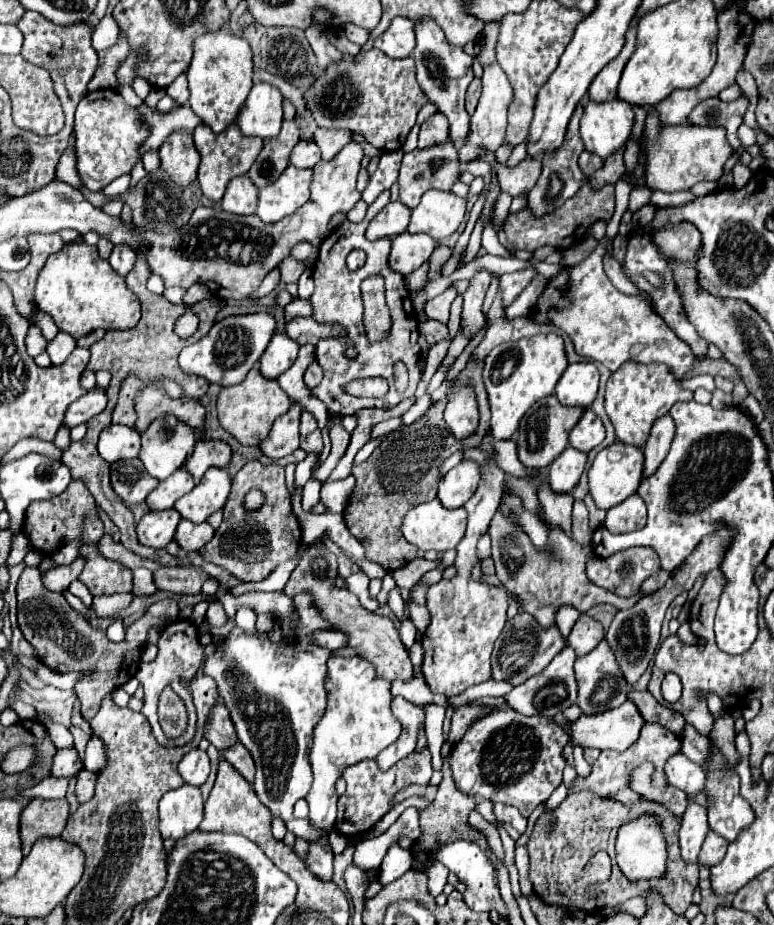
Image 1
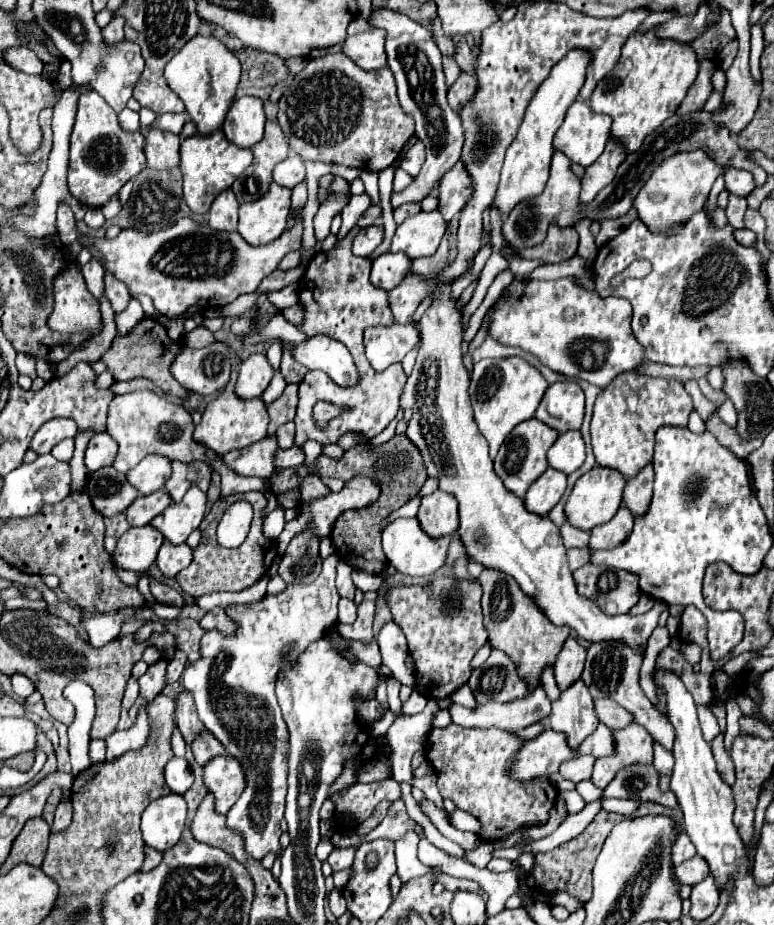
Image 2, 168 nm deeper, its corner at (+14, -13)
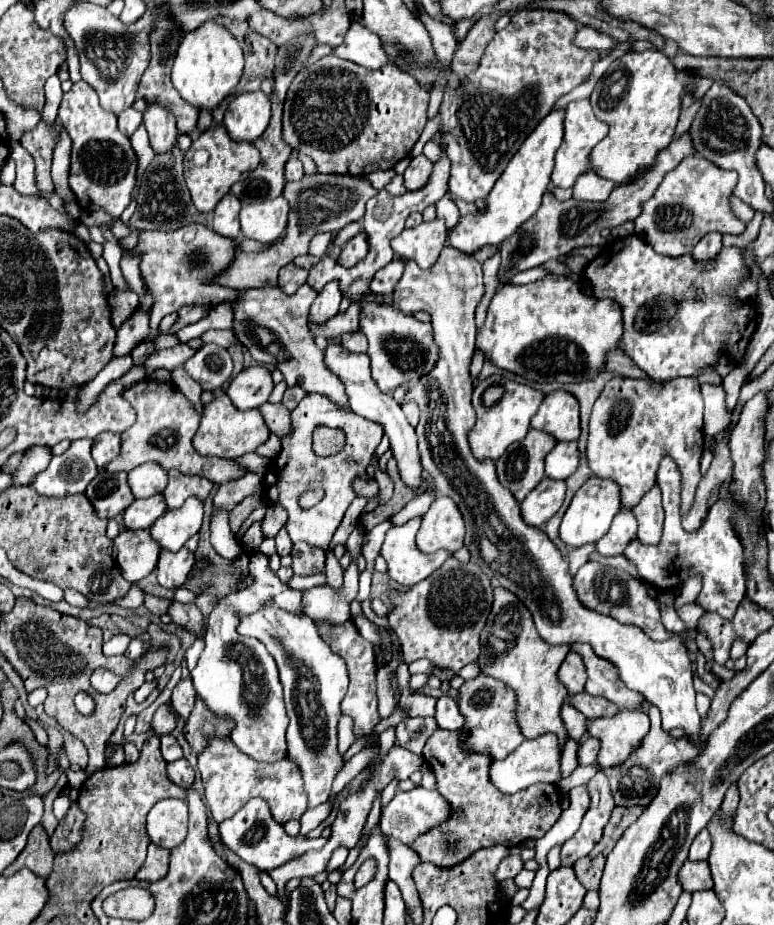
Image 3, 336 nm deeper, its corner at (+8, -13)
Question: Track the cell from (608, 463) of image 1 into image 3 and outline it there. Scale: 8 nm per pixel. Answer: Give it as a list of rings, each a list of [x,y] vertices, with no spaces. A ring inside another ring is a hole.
[[[592,476],[572,498],[562,524],[560,524],[560,540],[572,548],[580,548],[584,544],[598,542],[610,528],[612,518],[620,512],[620,490],[612,480],[602,480]]]

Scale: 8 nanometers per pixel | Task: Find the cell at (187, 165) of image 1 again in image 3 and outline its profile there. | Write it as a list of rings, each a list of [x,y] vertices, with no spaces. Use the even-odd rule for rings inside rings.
[[[148,102],[146,112],[142,114],[142,124],[148,130],[150,136],[150,144],[154,148],[154,152],[170,152],[172,146],[176,144],[176,118],[170,110],[166,110],[164,106],[158,106],[156,102]]]

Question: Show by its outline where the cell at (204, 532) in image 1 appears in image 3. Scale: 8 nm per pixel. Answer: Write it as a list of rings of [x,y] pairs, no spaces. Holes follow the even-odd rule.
[[[180,548],[178,552],[162,550],[156,566],[158,584],[164,588],[180,588],[186,582],[192,566],[194,566],[194,554],[190,550],[186,548]]]

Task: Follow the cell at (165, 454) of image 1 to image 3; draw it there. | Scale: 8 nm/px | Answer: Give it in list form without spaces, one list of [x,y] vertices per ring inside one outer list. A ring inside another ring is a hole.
[[[146,462],[128,472],[128,484],[132,488],[134,498],[148,498],[160,494],[166,488],[168,474],[156,462]]]

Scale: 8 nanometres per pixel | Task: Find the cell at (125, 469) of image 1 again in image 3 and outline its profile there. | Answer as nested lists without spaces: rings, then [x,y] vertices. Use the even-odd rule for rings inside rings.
[[[98,472],[86,488],[86,498],[96,510],[98,518],[114,518],[122,514],[132,502],[132,490],[126,482],[126,472]]]

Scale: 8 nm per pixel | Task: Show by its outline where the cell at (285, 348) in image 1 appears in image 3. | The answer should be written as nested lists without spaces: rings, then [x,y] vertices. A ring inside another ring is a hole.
[[[252,366],[242,370],[230,382],[226,394],[230,396],[232,404],[244,412],[244,410],[260,408],[268,400],[272,388],[274,388],[272,376],[266,370],[266,366]]]

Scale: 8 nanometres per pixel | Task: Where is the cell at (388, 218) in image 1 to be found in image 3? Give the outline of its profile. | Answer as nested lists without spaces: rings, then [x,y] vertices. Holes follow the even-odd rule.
[[[356,234],[352,240],[348,240],[344,244],[344,248],[342,248],[340,256],[338,256],[338,264],[346,266],[346,268],[352,268],[366,256],[366,250],[368,250],[366,234]]]

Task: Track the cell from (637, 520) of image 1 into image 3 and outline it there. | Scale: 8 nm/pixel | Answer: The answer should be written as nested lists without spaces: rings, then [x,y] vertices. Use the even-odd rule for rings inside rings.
[[[620,510],[614,516],[608,534],[596,542],[596,550],[602,556],[620,556],[634,538],[636,538],[636,518],[630,510]]]

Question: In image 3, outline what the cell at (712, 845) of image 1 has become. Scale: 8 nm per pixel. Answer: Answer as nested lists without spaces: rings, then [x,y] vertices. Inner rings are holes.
[[[686,860],[680,868],[680,884],[684,892],[698,892],[712,888],[712,876],[708,862],[692,862]]]

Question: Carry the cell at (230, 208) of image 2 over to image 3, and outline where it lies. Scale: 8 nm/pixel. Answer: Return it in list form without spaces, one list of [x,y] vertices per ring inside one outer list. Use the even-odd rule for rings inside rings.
[[[226,194],[214,208],[214,220],[212,220],[214,232],[226,238],[238,238],[240,236],[238,212],[240,212],[238,198],[234,198],[234,194]]]

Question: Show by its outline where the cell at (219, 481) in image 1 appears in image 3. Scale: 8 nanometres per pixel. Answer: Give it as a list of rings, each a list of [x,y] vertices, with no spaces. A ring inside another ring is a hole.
[[[188,498],[178,510],[168,510],[150,526],[152,538],[162,550],[178,552],[202,526],[202,500]]]

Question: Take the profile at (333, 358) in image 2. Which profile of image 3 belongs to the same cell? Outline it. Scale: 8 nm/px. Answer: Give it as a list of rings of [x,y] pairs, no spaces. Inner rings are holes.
[[[328,344],[324,354],[326,354],[328,368],[344,382],[352,410],[358,416],[364,416],[366,420],[372,420],[372,422],[376,422],[376,424],[380,424],[384,428],[384,434],[390,438],[392,454],[394,454],[394,458],[398,462],[402,482],[412,490],[420,488],[420,484],[422,484],[422,464],[420,464],[420,454],[418,454],[416,430],[406,422],[406,416],[404,416],[400,404],[390,394],[382,394],[378,390],[378,386],[374,384],[374,380],[370,376],[370,358],[366,354],[354,354],[354,352],[342,350],[340,344],[338,346]]]

